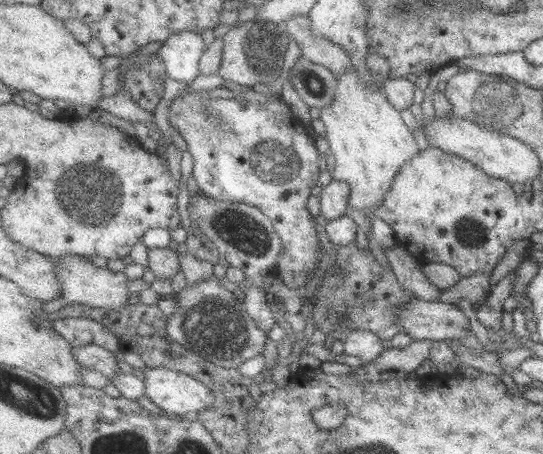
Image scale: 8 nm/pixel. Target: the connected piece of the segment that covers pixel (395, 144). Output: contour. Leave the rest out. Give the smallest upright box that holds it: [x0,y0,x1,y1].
[319,68,420,217]

